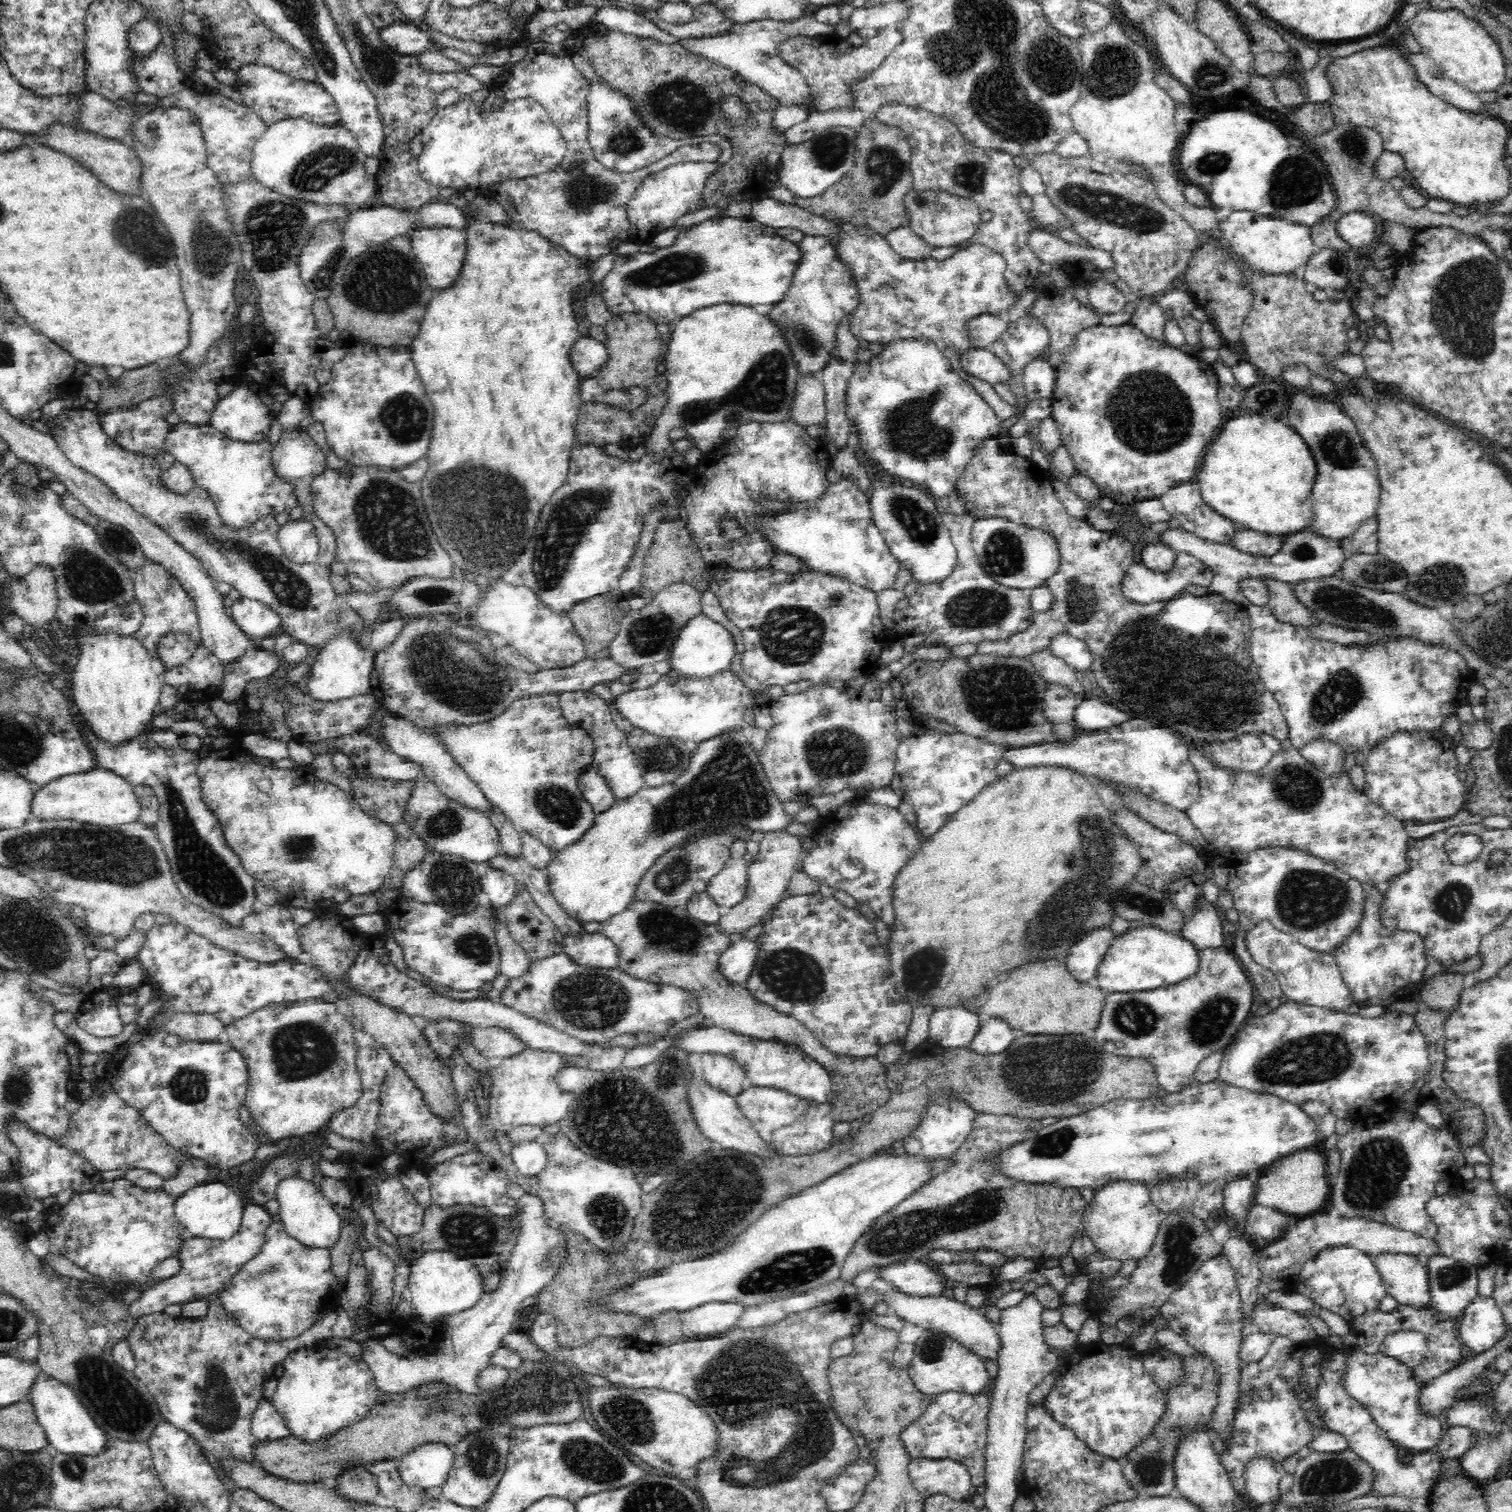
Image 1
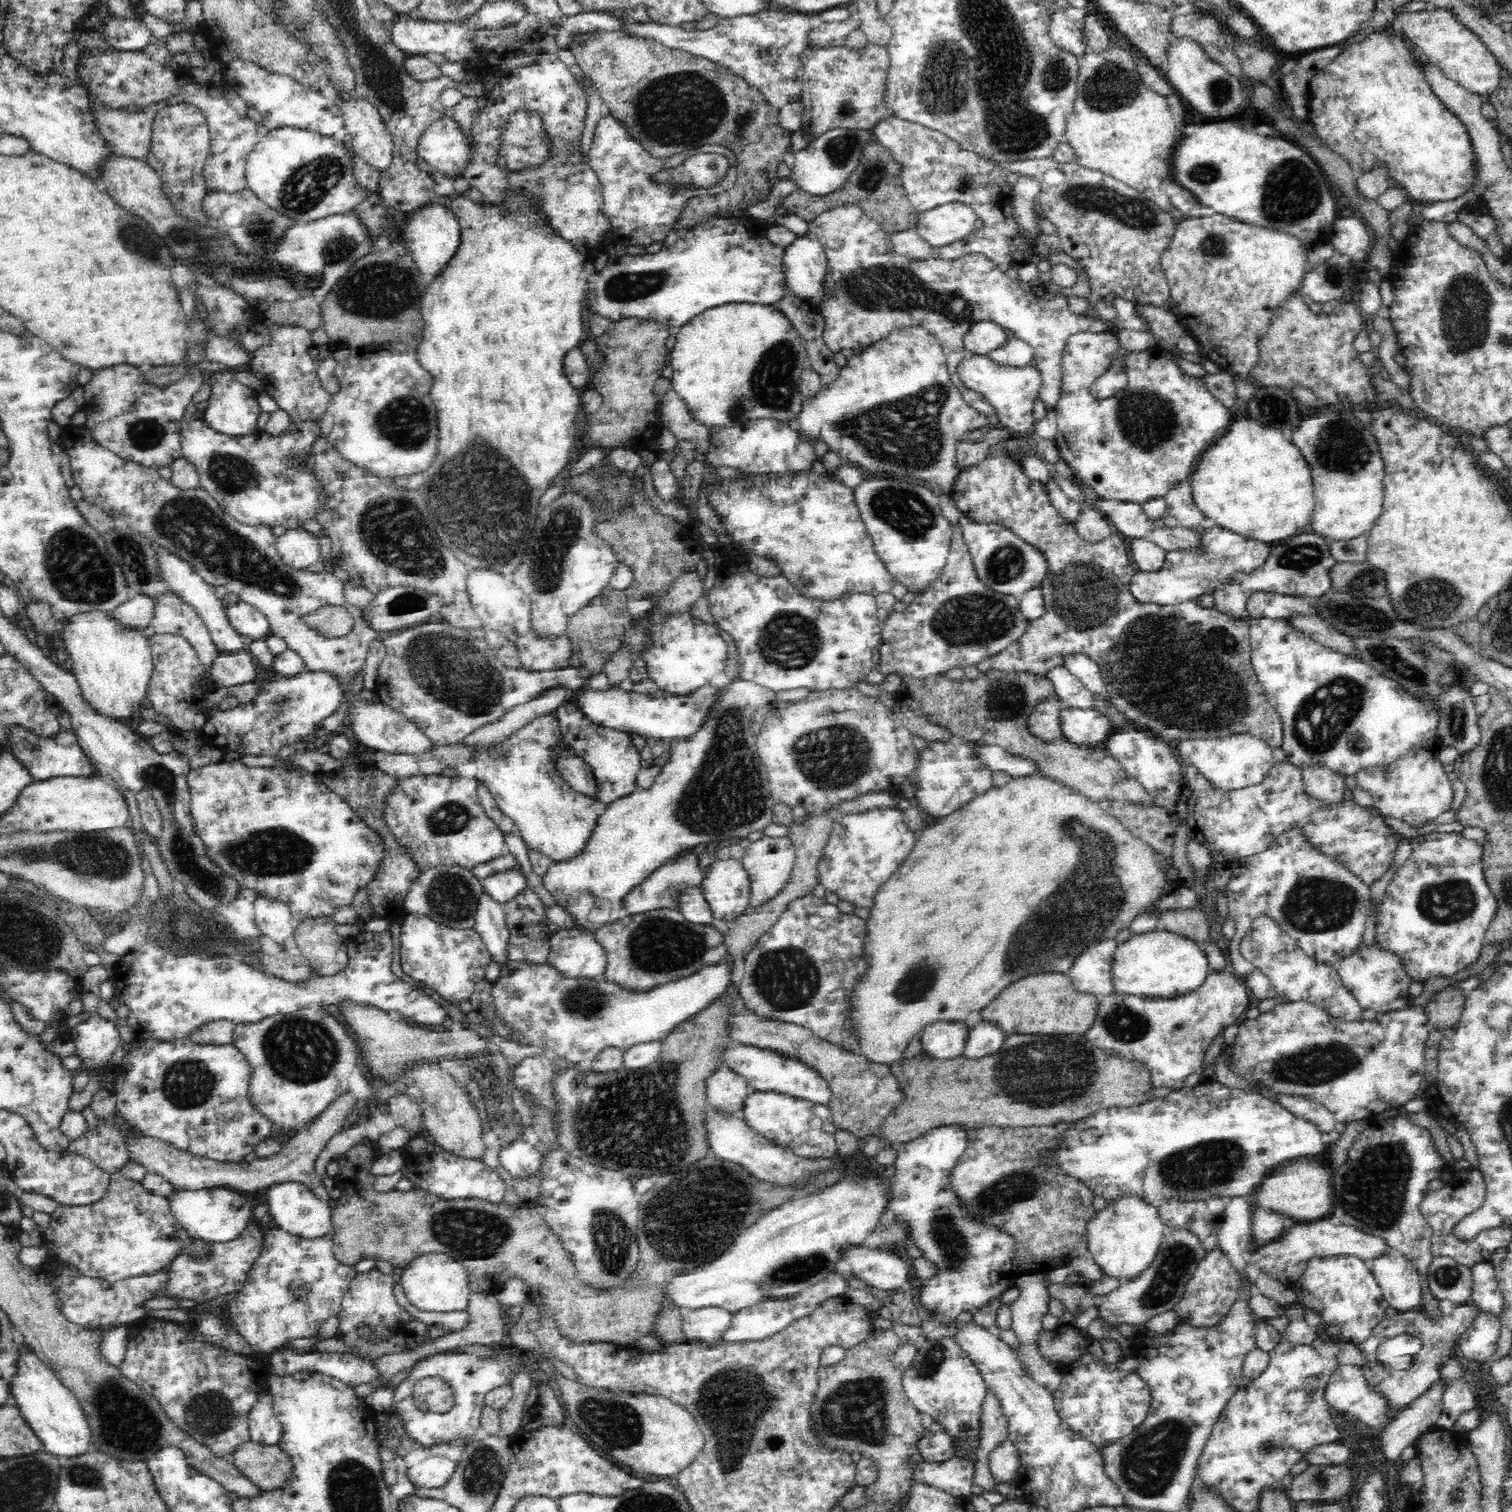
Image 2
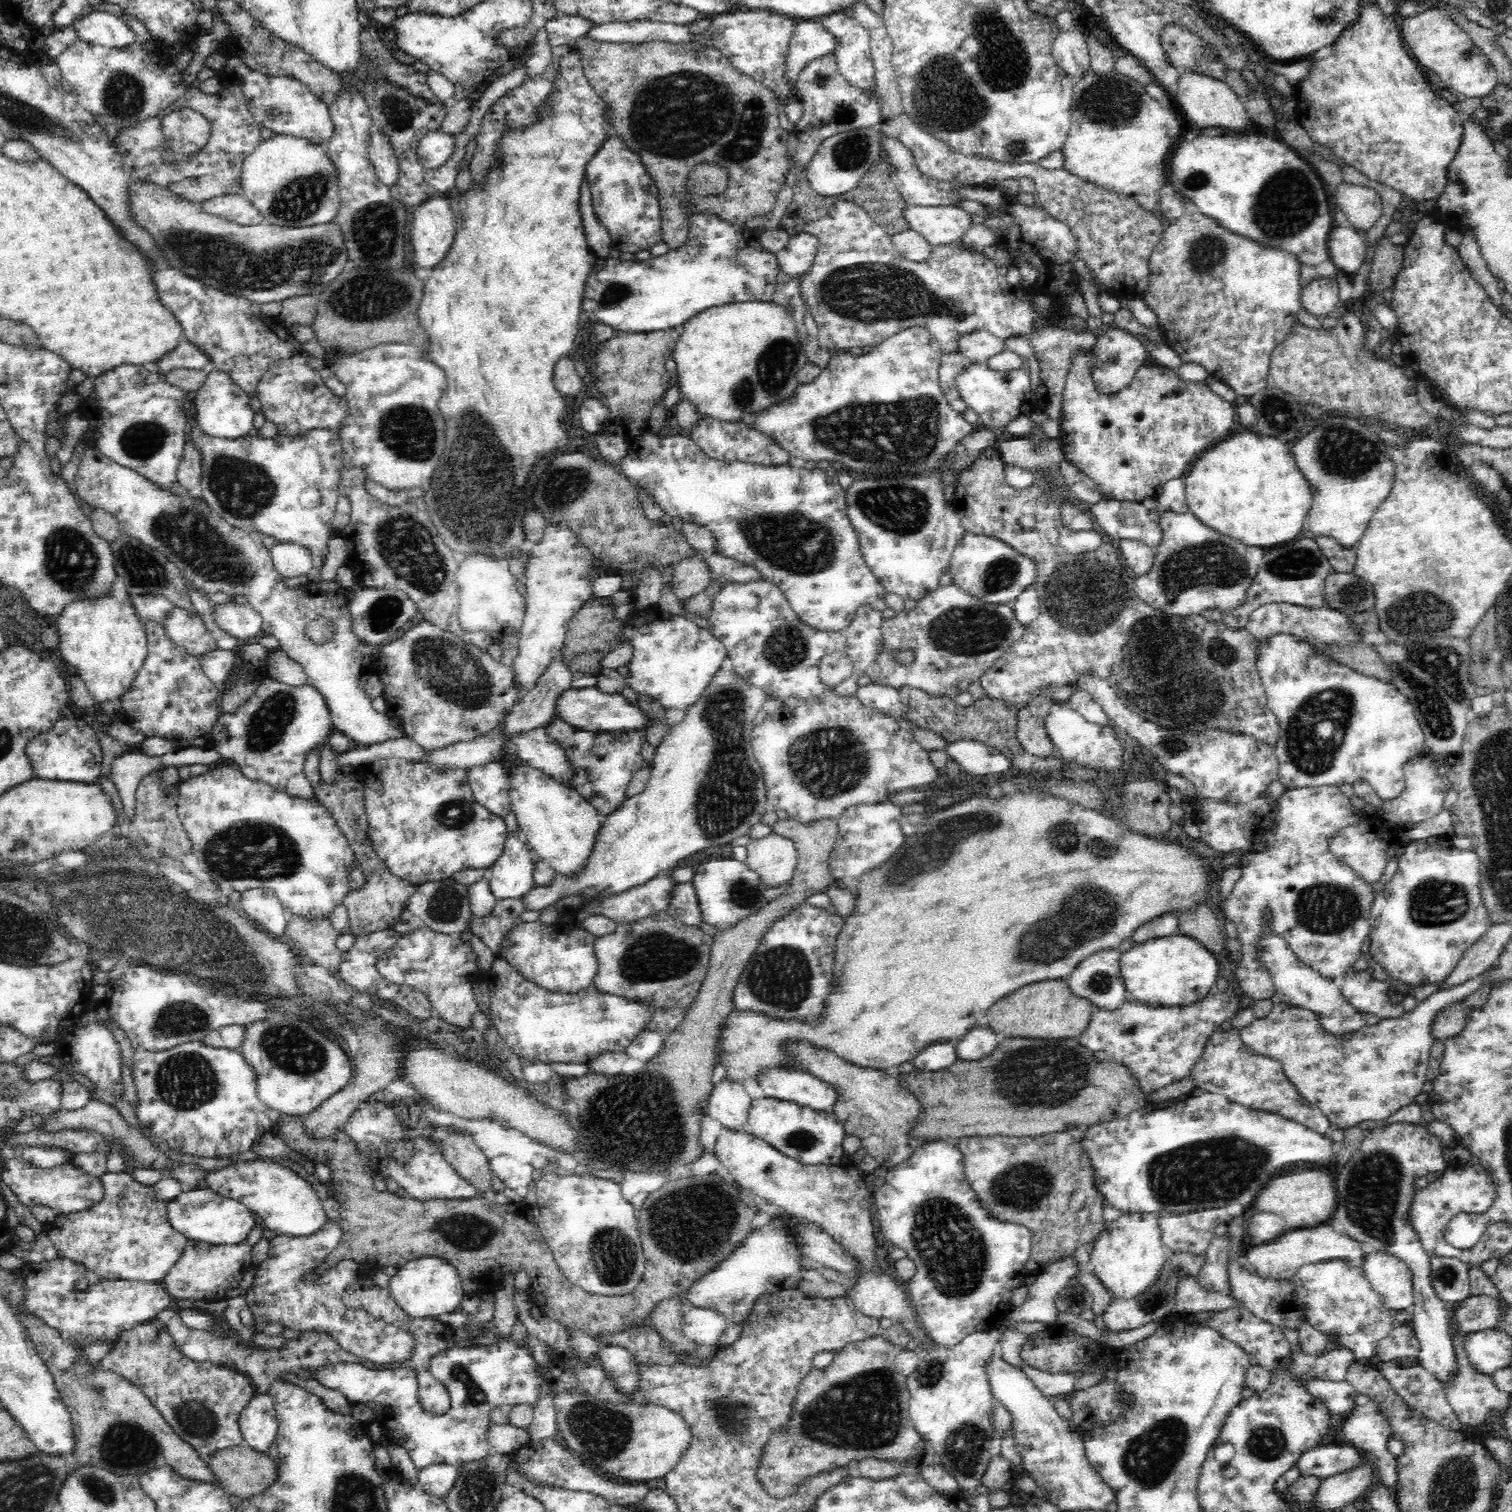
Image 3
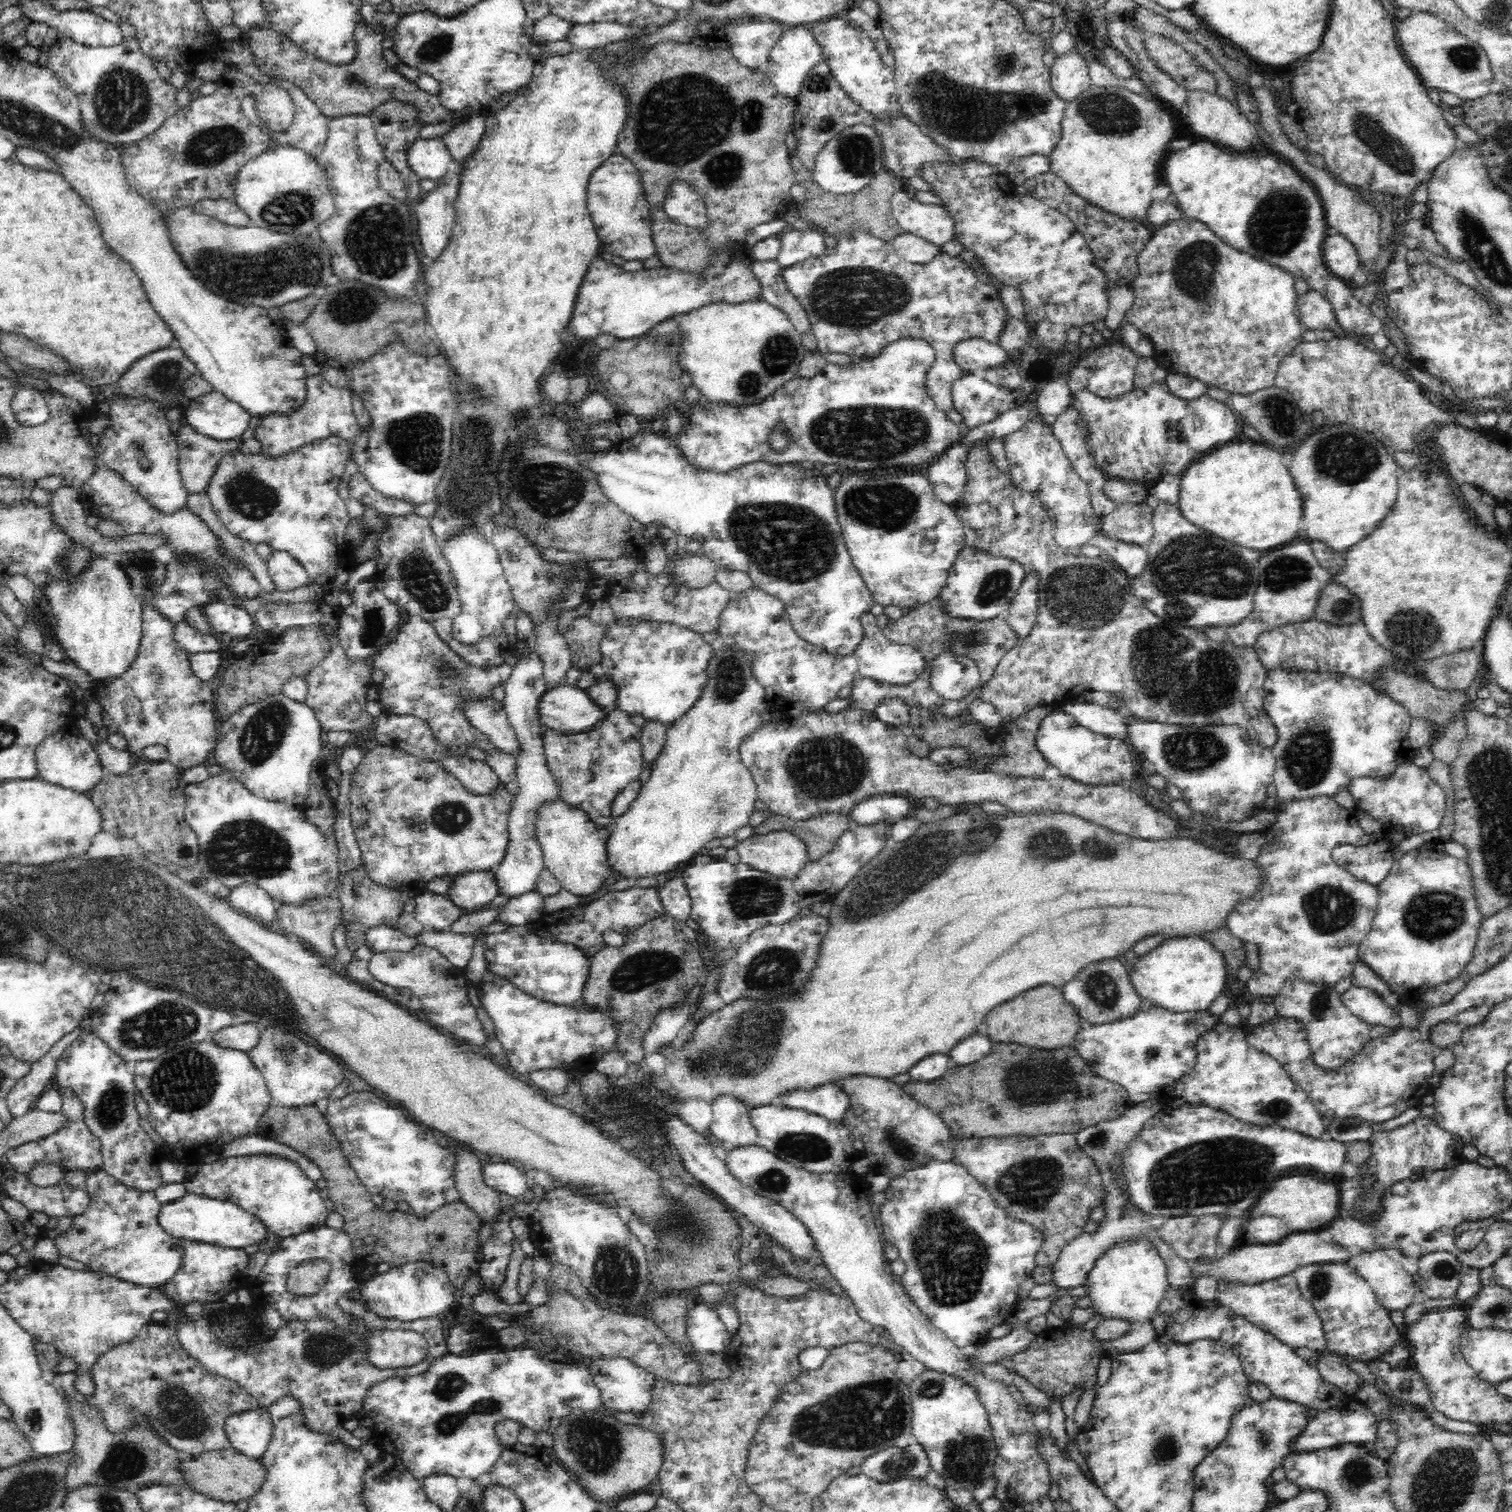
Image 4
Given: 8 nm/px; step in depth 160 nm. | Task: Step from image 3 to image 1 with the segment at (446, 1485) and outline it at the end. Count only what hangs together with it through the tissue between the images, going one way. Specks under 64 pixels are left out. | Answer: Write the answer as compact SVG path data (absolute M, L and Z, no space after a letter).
M425 1442L412 1447L397 1459L397 1473L410 1486L441 1487L450 1472L455 1452L443 1442Z

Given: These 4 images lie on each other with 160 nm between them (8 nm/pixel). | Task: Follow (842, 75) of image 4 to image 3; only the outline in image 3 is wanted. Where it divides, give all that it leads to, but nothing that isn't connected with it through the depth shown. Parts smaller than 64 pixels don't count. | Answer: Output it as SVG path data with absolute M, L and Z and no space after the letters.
M838 11L822 15L822 24L836 35L836 54L841 74L848 78L853 86L868 89L875 85L875 67L871 55L871 44L868 30L864 28L849 11Z

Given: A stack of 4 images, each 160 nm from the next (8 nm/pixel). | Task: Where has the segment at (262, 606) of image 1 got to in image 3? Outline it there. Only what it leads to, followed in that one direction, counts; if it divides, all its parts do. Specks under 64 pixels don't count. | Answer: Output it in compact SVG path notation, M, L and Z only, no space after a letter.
M232 599L215 604L214 617L220 628L242 643L264 635L262 616L250 604L241 605Z

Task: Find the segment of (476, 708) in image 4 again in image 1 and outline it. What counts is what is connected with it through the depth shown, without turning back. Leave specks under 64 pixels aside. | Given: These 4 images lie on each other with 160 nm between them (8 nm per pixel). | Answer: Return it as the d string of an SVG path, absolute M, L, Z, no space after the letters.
M591 766L580 776L579 785L583 797L592 805L596 815L606 812L617 800L606 779Z

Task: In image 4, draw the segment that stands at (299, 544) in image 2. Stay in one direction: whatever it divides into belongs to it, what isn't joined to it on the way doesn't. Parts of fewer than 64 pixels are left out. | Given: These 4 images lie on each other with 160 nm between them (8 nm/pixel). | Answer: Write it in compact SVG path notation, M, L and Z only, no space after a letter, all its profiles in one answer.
M273 550L266 563L276 590L294 591L310 584L306 568L289 552Z

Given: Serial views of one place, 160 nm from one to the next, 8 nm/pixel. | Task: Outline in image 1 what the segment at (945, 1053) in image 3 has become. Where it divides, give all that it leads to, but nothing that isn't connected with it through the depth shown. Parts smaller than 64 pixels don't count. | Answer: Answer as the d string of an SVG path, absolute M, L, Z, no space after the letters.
M938 1008L929 1018L928 1041L943 1048L968 1048L980 1031L981 1025L980 1015L967 1008Z

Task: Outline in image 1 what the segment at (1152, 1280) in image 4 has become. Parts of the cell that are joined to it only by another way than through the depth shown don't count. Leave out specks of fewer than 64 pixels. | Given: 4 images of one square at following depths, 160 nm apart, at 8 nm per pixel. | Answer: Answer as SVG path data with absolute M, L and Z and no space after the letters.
M1112 1179L1095 1189L1083 1216L1083 1230L1102 1253L1125 1260L1140 1260L1152 1246L1163 1212L1154 1205L1146 1183L1136 1179Z

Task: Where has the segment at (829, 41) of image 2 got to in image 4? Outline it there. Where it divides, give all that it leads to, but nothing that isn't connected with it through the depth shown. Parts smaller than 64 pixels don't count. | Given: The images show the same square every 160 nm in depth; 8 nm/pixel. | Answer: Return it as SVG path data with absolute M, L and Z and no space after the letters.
M800 24L790 30L782 32L782 38L776 42L776 46L770 52L770 60L763 69L768 79L774 84L777 92L786 97L796 97L801 92L804 78L808 72L822 60L822 45L816 39L812 25Z

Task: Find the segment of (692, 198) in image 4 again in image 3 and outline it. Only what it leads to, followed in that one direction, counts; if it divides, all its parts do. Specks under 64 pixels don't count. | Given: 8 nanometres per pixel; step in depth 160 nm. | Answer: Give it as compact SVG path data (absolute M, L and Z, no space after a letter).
M702 214L690 218L692 226L687 241L670 249L661 256L651 256L647 260L628 260L619 258L598 258L593 270L588 275L584 304L580 322L606 323L615 331L648 332L670 330L686 324L699 312L733 302L770 301L780 272L777 253L764 249L761 244L750 244L748 240L736 242L732 246L732 224L715 215Z

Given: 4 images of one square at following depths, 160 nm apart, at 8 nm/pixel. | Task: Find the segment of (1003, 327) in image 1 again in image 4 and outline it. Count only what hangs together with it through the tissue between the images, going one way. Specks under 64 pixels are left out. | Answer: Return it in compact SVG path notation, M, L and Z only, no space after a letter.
M965 338L955 345L954 358L963 373L983 376L983 370L1008 361L1008 352L999 343L985 338Z

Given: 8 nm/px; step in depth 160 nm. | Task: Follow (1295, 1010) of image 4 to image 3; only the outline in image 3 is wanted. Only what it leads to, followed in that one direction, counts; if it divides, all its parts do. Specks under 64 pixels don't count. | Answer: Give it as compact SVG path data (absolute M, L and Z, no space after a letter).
M1266 909L1261 914L1261 928L1263 930L1260 930L1252 948L1256 951L1256 960L1271 976L1275 992L1280 996L1281 1002L1314 1011L1320 1017L1323 1026L1332 1031L1333 1034L1346 1034L1348 1031L1358 1030L1358 1028L1366 1026L1362 1013L1344 998L1341 988L1334 984L1334 979L1324 977L1296 957L1296 953L1288 945L1287 938L1272 929L1272 922L1274 922L1274 915Z

